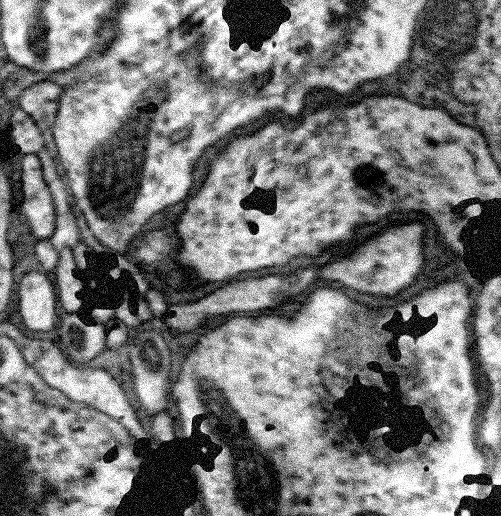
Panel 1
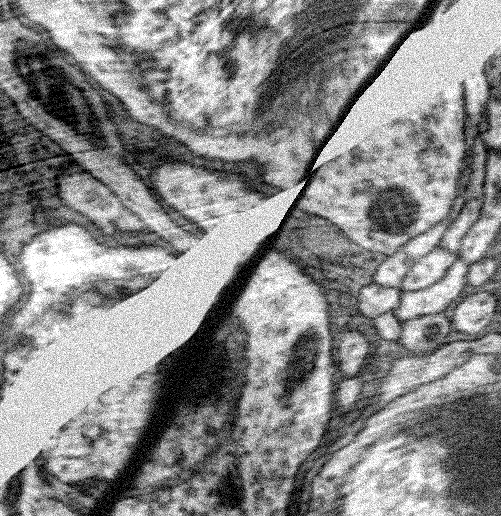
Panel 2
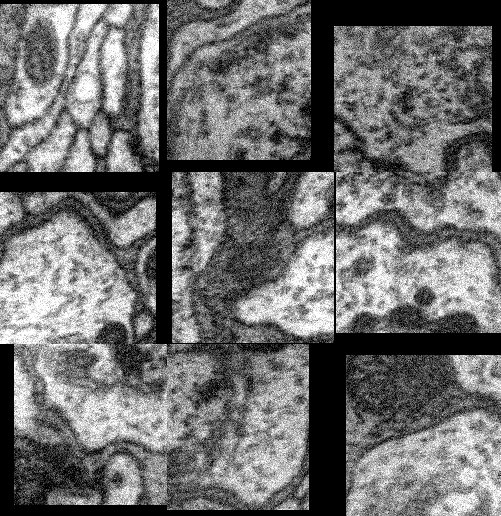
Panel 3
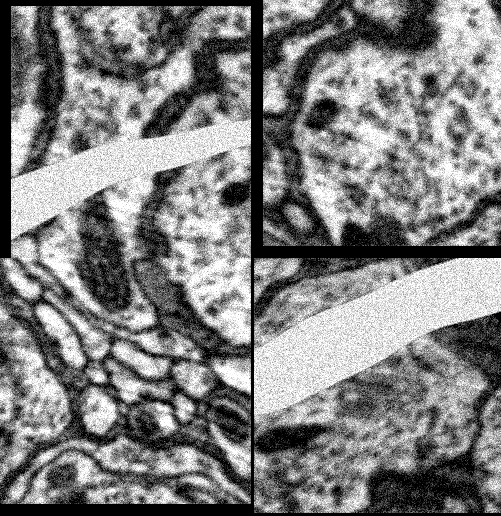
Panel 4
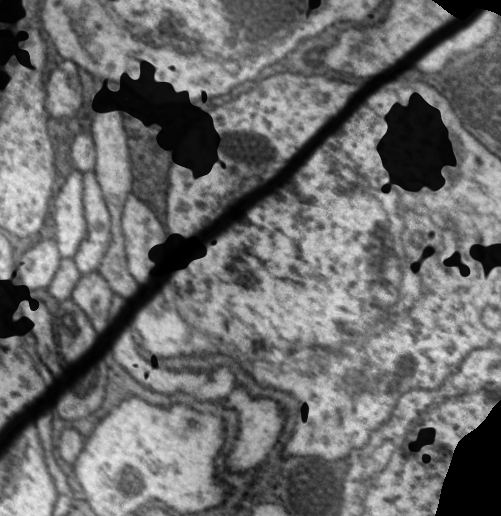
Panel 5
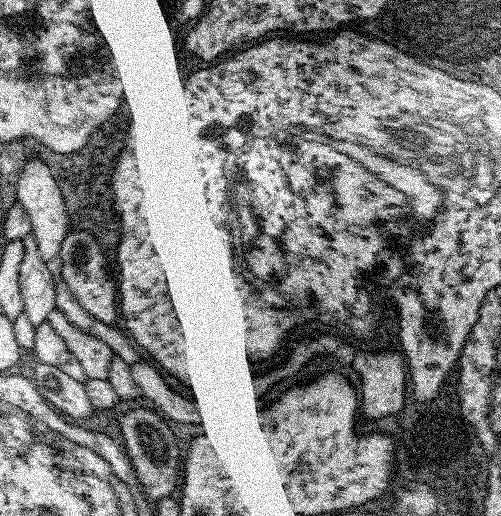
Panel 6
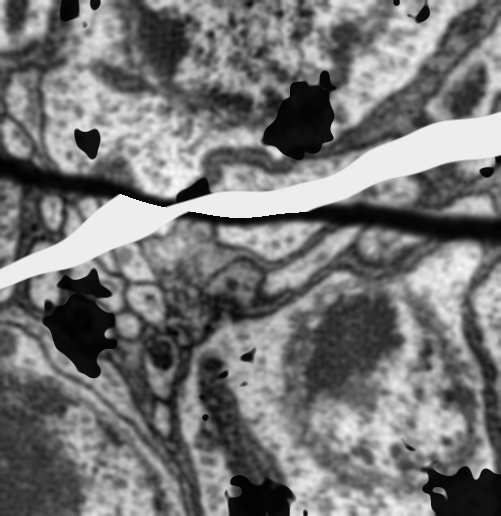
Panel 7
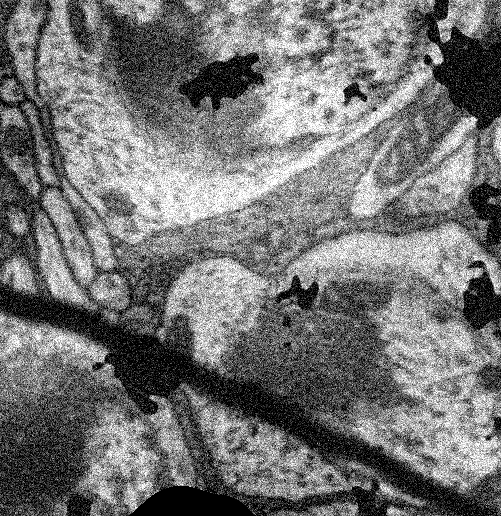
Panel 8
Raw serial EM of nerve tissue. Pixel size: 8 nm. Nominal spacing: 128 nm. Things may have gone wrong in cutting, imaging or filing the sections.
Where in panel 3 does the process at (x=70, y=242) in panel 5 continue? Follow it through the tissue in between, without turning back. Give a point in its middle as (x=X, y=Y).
(x=112, y=54)

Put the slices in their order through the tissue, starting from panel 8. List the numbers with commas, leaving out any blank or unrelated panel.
8, 2, 7, 1, 4, 3, 6, 5

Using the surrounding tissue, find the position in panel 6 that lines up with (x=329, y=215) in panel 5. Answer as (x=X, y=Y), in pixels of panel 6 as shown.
(x=316, y=171)

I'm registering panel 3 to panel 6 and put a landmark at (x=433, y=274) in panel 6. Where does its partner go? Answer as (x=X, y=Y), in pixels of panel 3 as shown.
(x=421, y=136)

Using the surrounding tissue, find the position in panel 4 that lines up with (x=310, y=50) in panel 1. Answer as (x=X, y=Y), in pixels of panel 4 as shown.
(x=204, y=22)

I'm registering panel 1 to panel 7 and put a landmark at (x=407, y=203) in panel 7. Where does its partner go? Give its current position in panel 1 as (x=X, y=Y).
(x=398, y=148)

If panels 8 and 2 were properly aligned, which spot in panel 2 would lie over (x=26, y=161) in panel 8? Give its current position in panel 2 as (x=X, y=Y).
(x=485, y=202)

